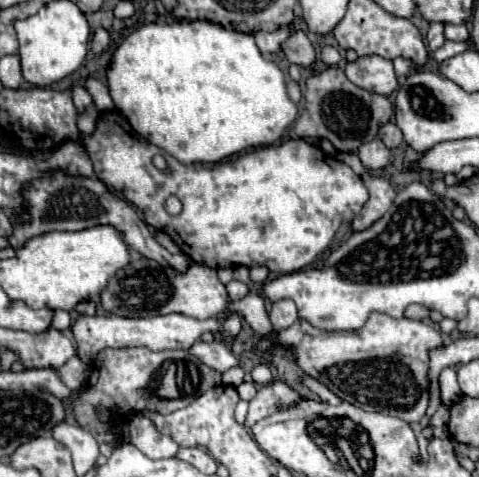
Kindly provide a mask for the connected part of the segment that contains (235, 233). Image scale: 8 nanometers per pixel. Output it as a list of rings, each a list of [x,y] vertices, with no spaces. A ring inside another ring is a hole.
[[[111,110],[97,118],[93,136],[83,142],[89,150],[93,170],[107,186],[123,194],[129,204],[143,212],[149,226],[171,236],[171,240],[193,262],[209,268],[233,268],[233,266],[267,266],[271,272],[289,274],[309,266],[333,240],[341,224],[349,224],[363,208],[369,192],[363,180],[343,162],[325,154],[321,148],[307,144],[305,140],[287,140],[281,146],[265,146],[247,154],[239,154],[231,160],[217,162],[211,168],[205,164],[181,164],[167,152],[163,152],[169,174],[159,172],[153,166],[153,156],[161,154],[161,148],[147,142],[133,130],[125,116]],[[179,196],[183,210],[177,216],[169,216],[165,200]]]

